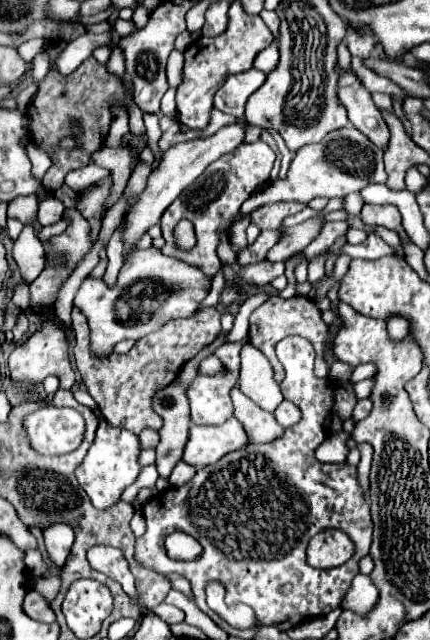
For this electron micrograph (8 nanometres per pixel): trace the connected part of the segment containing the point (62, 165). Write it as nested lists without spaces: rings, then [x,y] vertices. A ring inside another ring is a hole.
[[[58,41],[48,46],[45,51],[49,55],[50,68],[49,75],[45,81],[39,85],[39,93],[33,99],[33,109],[27,113],[29,117],[29,135],[33,137],[33,143],[41,149],[45,149],[53,161],[53,165],[47,171],[49,179],[43,179],[43,185],[51,185],[53,191],[59,189],[65,181],[65,175],[73,169],[85,167],[91,163],[91,153],[103,145],[107,133],[109,133],[109,101],[123,101],[123,87],[121,81],[113,75],[107,73],[105,65],[97,63],[93,57],[85,59],[81,67],[71,73],[69,77],[61,77],[54,71],[54,62],[59,53],[67,45],[65,41]],[[73,127],[79,127],[81,133],[75,133]],[[73,137],[77,141],[75,147],[63,149],[59,145],[61,139]]]

